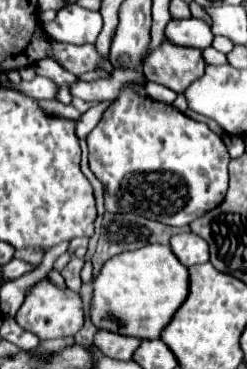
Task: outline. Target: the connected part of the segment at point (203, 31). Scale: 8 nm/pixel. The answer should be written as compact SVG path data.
M185 18L185 20L169 20L165 26L165 38L171 44L177 46L189 46L189 48L207 48L213 42L213 32L207 22L197 18Z

